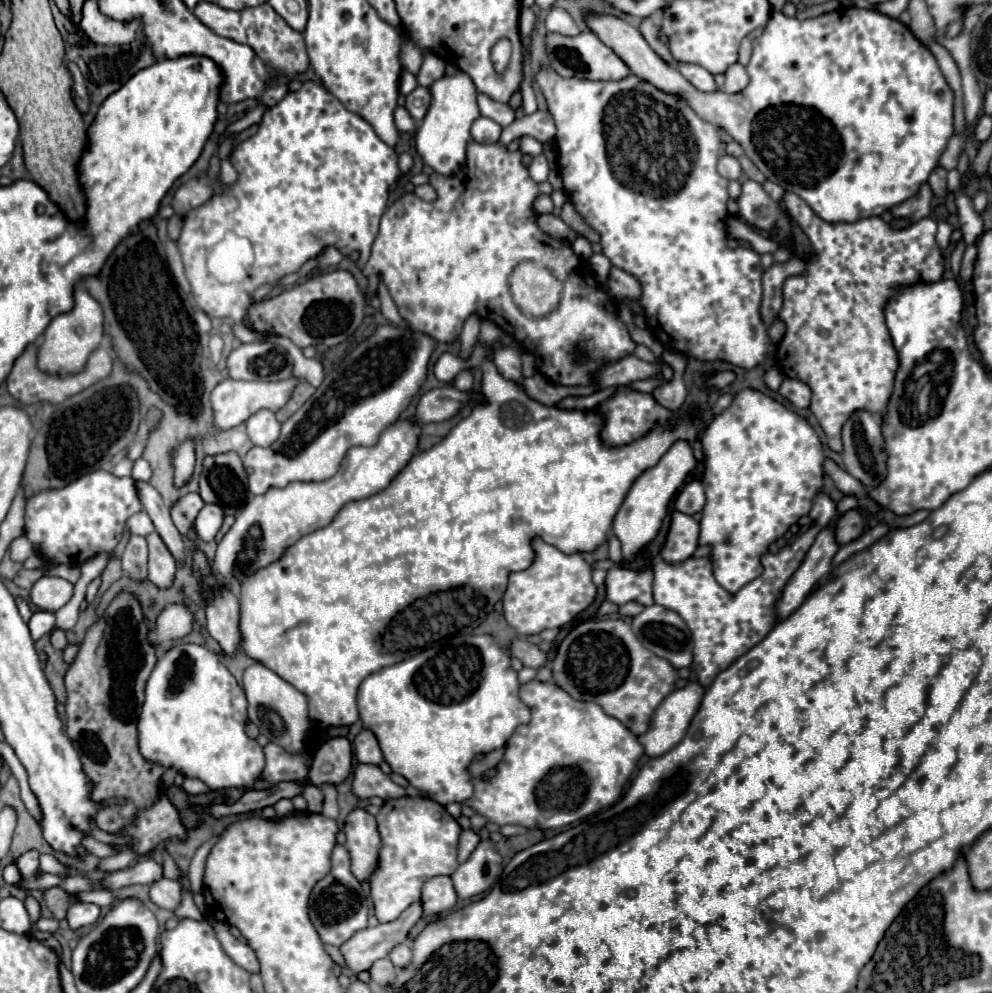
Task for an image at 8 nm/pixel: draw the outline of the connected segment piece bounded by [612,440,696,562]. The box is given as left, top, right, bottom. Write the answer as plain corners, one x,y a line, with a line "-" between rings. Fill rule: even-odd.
676,442
654,468
648,468
642,476
636,478
636,482
632,484
630,492
626,494
616,518
614,518
614,536
620,540
622,544
622,556
624,562
632,562
634,556
648,544
654,540
654,536
658,534
664,516
668,514
668,504
670,498
676,494
676,490
682,486
686,474
694,468
696,460
692,454
692,446
688,442

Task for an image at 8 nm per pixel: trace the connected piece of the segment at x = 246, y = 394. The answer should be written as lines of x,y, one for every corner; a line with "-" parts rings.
292,376
288,380
280,380
280,382
242,382
242,380
228,378
228,380
220,382
212,392
212,408
214,408
216,424
222,430
226,430
226,428
246,422
248,416
256,414
262,408
278,412
292,398
296,384
300,384
300,378
296,378
296,376

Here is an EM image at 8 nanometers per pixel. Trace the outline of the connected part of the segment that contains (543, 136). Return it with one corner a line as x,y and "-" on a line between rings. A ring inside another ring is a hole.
538,110
534,114
520,116
510,126
506,126
502,130
500,142
510,144
514,138
522,138
522,136
532,136
538,142
548,142
554,138
554,134
556,134
556,128
554,128
552,116
546,110

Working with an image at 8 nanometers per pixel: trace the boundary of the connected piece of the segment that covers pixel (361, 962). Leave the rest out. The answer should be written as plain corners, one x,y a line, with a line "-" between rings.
414,902
406,908
406,912
388,924
378,924
374,928
364,928
356,932
348,942
340,946
340,952
346,958
348,968
358,974
362,970
370,970
370,966
376,960
382,960
396,948
396,944
402,944
410,932
410,928
420,920
422,916
422,904

